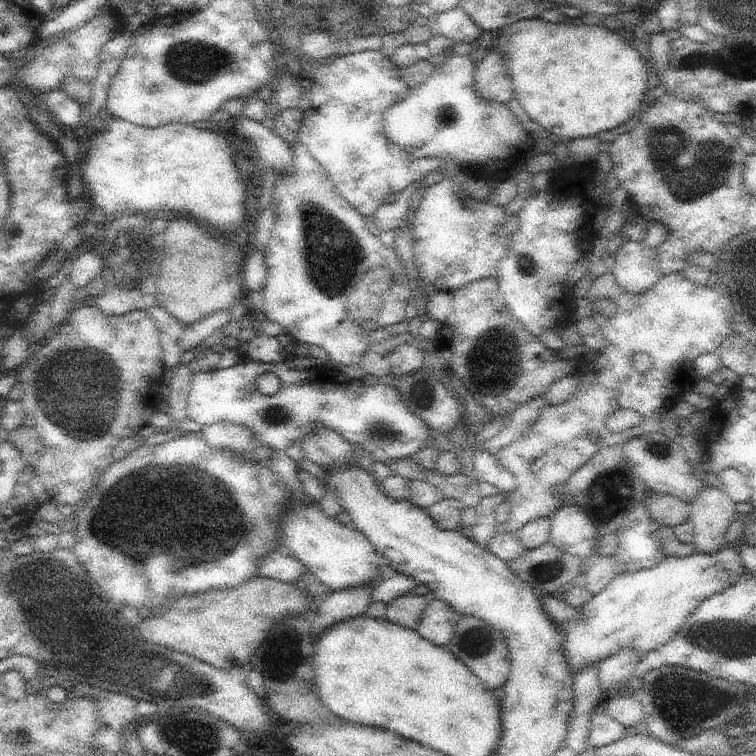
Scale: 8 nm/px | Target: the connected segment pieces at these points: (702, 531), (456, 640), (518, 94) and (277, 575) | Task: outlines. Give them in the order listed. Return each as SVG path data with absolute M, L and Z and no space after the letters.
M706 486L692 500L692 506L693 547L696 552L714 554L727 544L726 532L730 524L740 518L736 503L723 490Z
M463 615L446 649L455 654L491 691L506 684L511 673L509 648L507 642L504 642L504 633L496 630L494 626L488 626L488 621Z
M542 18L520 20L504 30L498 30L498 36L496 36L496 42L494 42L494 48L502 50L504 58L507 59L508 72L512 74L512 84L514 84L514 97L520 102L520 105L524 108L524 111L530 116L533 123L537 123L542 126L547 132L550 132L562 140L574 141L580 138L592 138L600 133L604 133L613 130L614 128L621 128L626 122L630 121L630 118L634 118L638 114L640 106L643 102L646 90L648 90L649 79L649 63L644 59L642 54L636 50L633 44L626 42L620 34L616 34L604 26L593 26L592 24L568 24L567 22L560 22L553 24L550 22L544 22Z
M280 547L268 553L258 566L258 574L285 583L294 582L305 571L305 566L294 555Z

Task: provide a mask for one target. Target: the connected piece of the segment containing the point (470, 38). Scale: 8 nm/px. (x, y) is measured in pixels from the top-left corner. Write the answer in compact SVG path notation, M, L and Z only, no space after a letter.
M458 6L448 12L433 17L433 22L437 24L439 34L452 40L453 45L467 44L468 48L482 36L482 28L474 23L474 20Z

